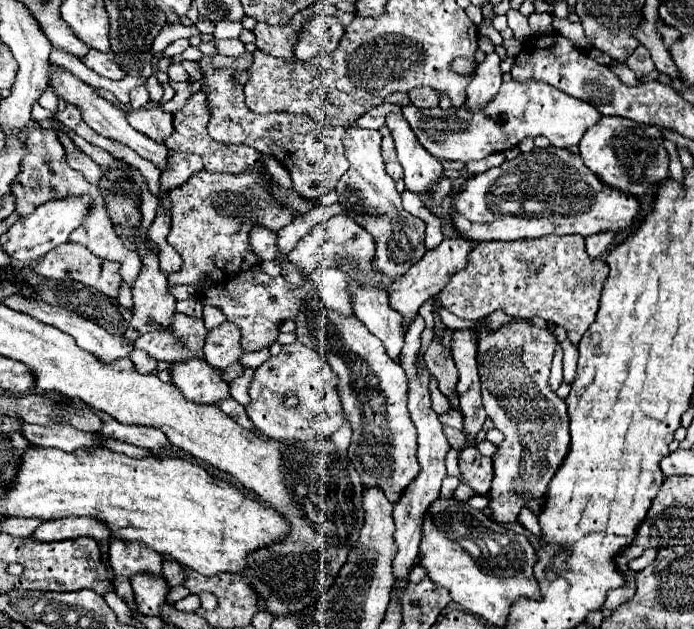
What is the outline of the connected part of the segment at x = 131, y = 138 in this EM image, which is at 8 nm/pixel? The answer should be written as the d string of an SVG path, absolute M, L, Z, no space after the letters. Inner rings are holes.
M50 62L50 88L54 90L54 94L58 96L58 100L64 100L66 104L76 106L76 108L80 110L84 122L86 122L94 132L98 132L98 134L102 134L102 136L106 136L106 138L112 138L112 140L116 140L116 142L132 148L132 150L138 152L142 158L150 160L158 170L166 170L168 158L170 158L168 148L166 148L164 144L154 142L152 138L140 134L138 130L134 130L134 128L126 122L126 114L124 114L118 106L114 106L114 104L108 102L106 98L102 98L102 96L96 92L96 88L88 86L86 82L82 82L80 78L76 78L74 74L70 74L68 70L64 70L64 68L60 68L60 66L54 66L52 62Z

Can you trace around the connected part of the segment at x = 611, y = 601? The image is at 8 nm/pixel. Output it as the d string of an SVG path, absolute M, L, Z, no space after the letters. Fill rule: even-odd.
M626 579L624 586L610 590L607 593L606 601L603 605L604 609L614 611L623 603L632 599L636 591L635 581L632 579Z

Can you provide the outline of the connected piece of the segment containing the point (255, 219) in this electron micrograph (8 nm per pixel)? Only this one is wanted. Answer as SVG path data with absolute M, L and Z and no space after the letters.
M200 170L182 186L170 190L172 230L168 244L180 254L182 268L168 274L168 282L198 284L200 300L220 308L226 320L240 326L244 352L270 348L278 338L278 324L298 314L302 298L316 296L310 278L296 290L292 290L282 276L270 278L262 270L262 262L250 250L248 234L252 226L258 224L276 232L298 216L280 202L274 202L274 196L266 190L262 180L264 176L252 170L238 176Z

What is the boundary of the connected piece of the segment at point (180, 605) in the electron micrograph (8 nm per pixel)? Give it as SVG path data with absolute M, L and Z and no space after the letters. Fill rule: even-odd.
M190 594L190 596L186 596L184 600L176 602L174 608L176 608L176 610L182 610L182 612L194 612L194 610L200 608L200 600L198 600L198 596L192 596L192 594Z

